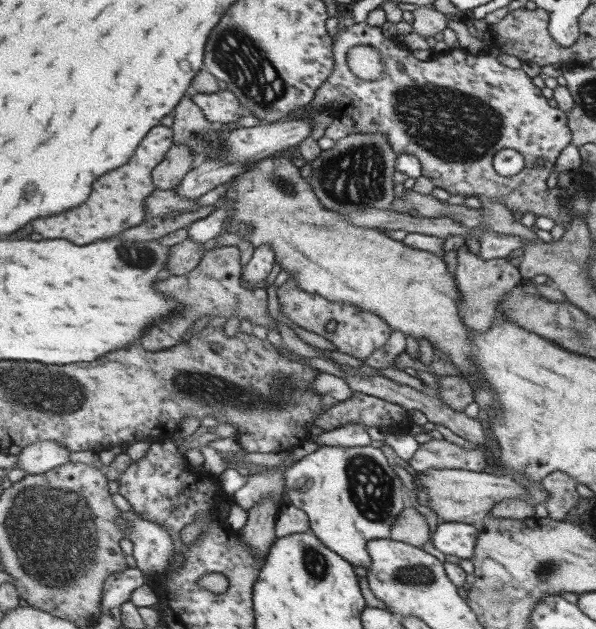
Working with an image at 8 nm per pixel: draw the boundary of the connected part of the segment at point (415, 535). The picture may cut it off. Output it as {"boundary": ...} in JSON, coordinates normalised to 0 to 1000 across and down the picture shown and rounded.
{"boundary":[[[691,804],[678,808],[658,839],[656,855],[706,870],[721,859],[720,836],[713,822]]]}

